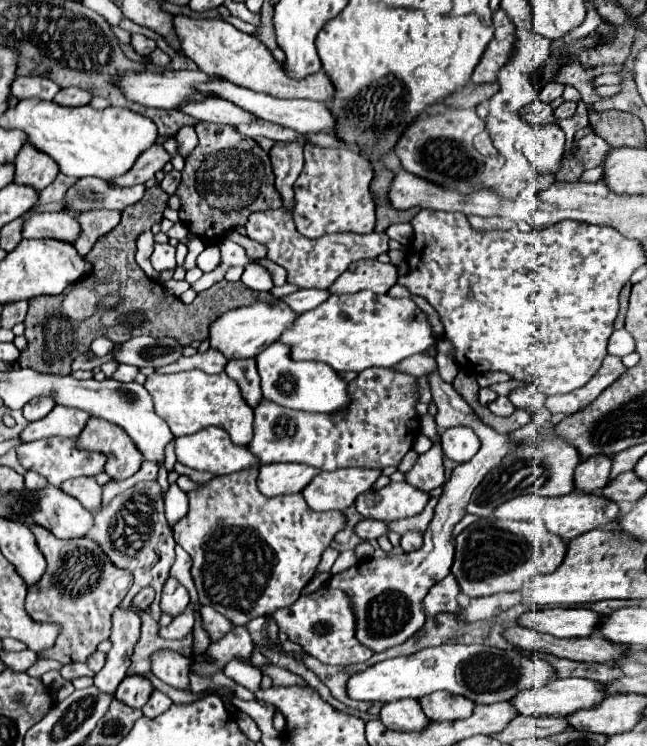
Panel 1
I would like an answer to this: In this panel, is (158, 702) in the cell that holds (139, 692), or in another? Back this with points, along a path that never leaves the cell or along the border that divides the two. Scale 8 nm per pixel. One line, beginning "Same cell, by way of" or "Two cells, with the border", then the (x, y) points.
Two cells, with the border (142, 710), (143, 705), (147, 703), (149, 697), (152, 695), (154, 688)

